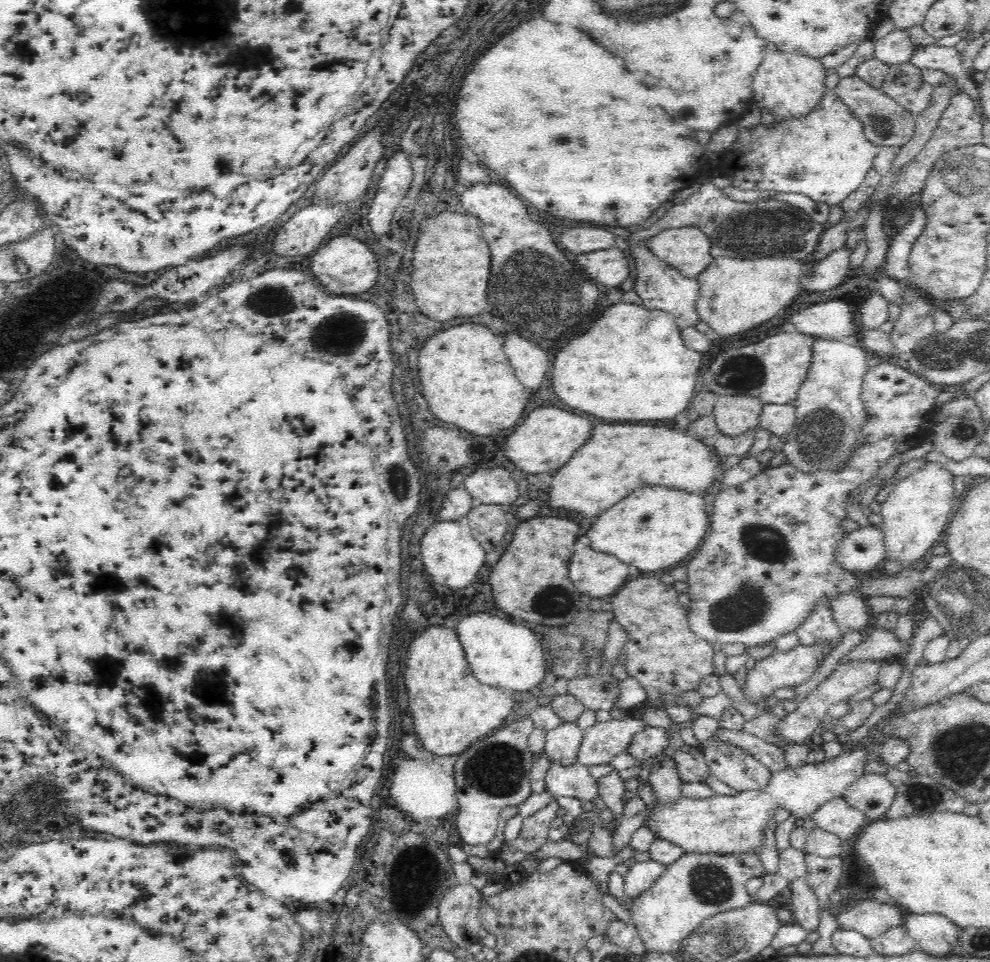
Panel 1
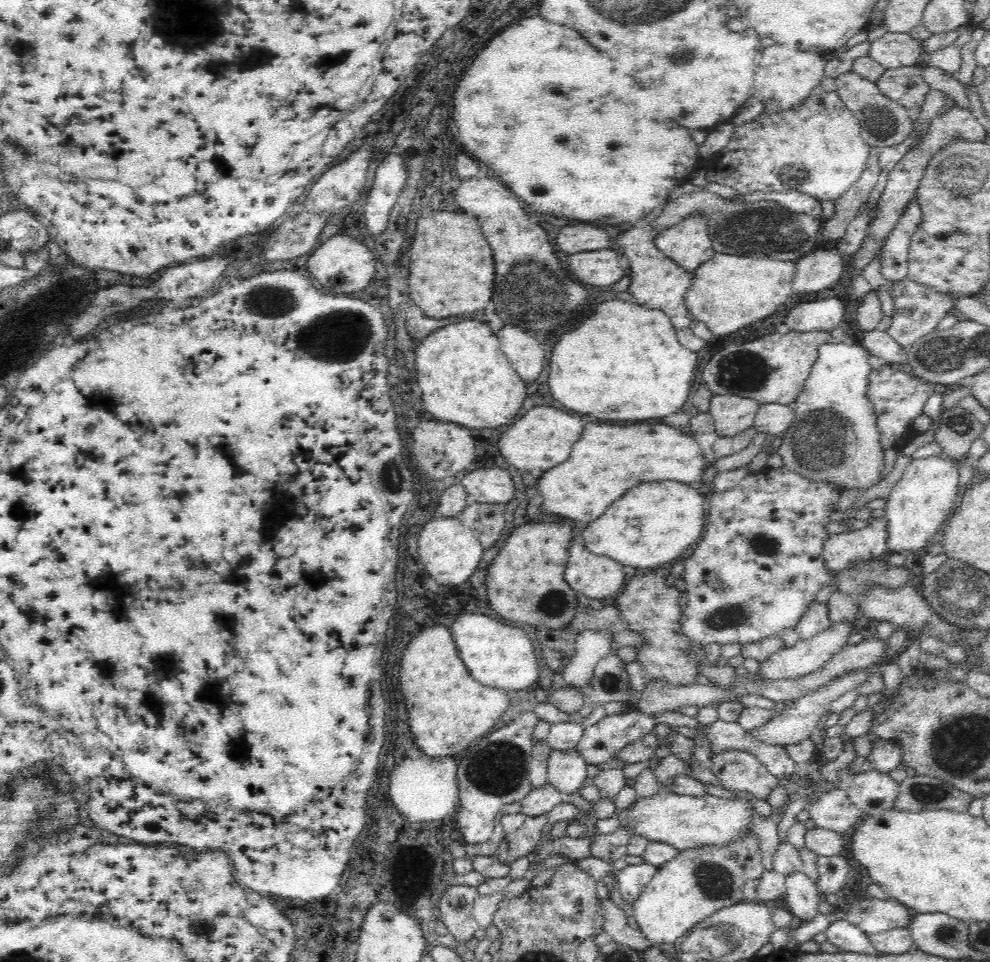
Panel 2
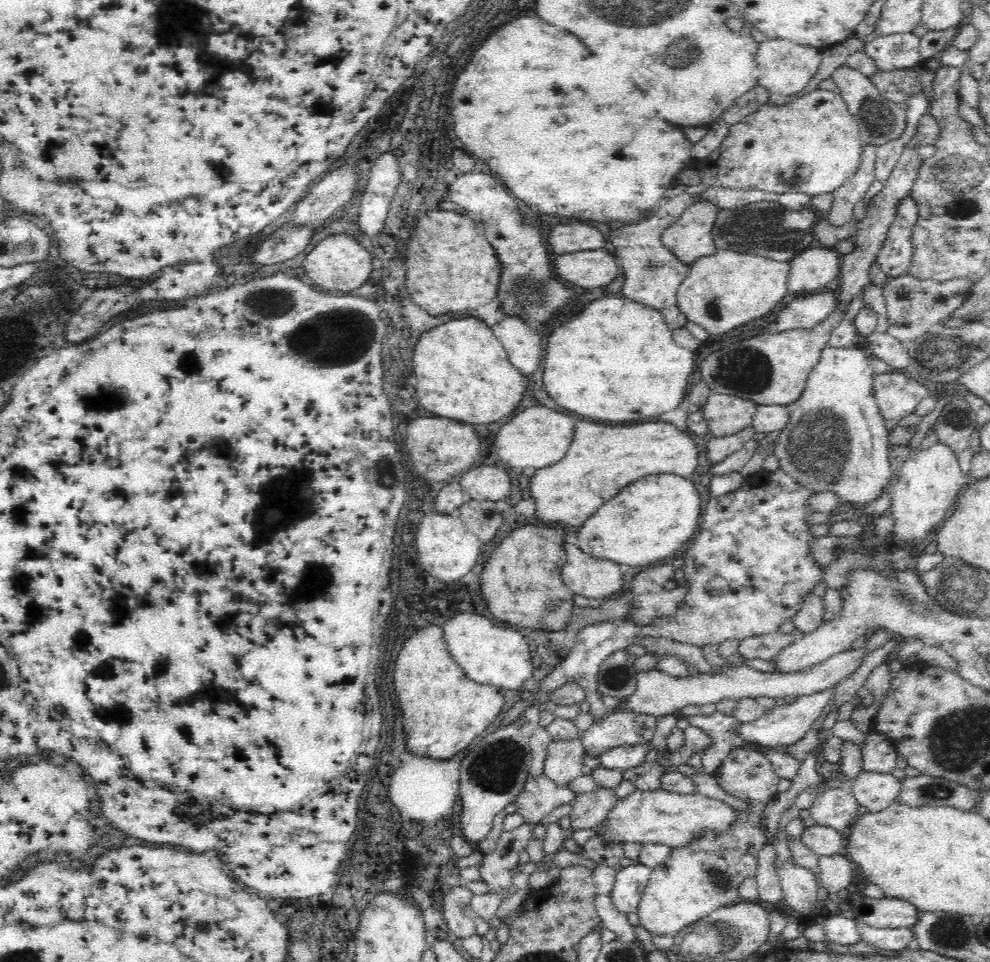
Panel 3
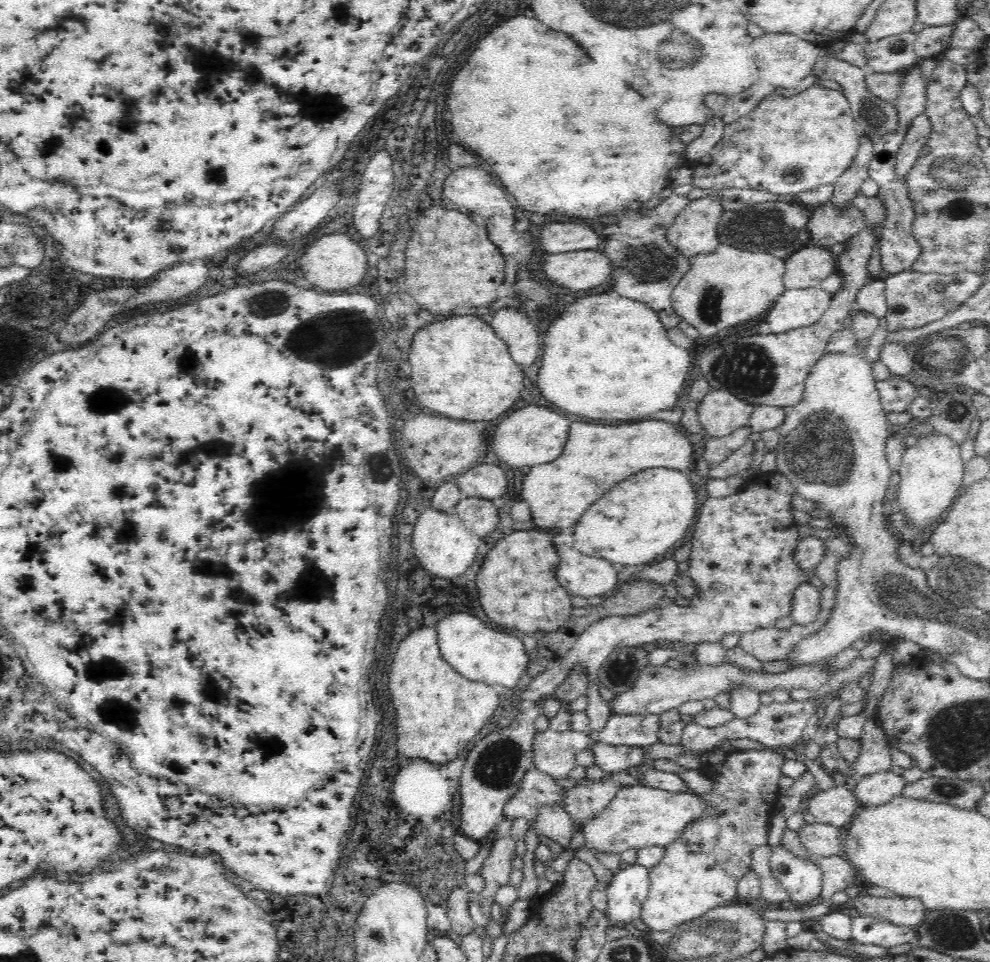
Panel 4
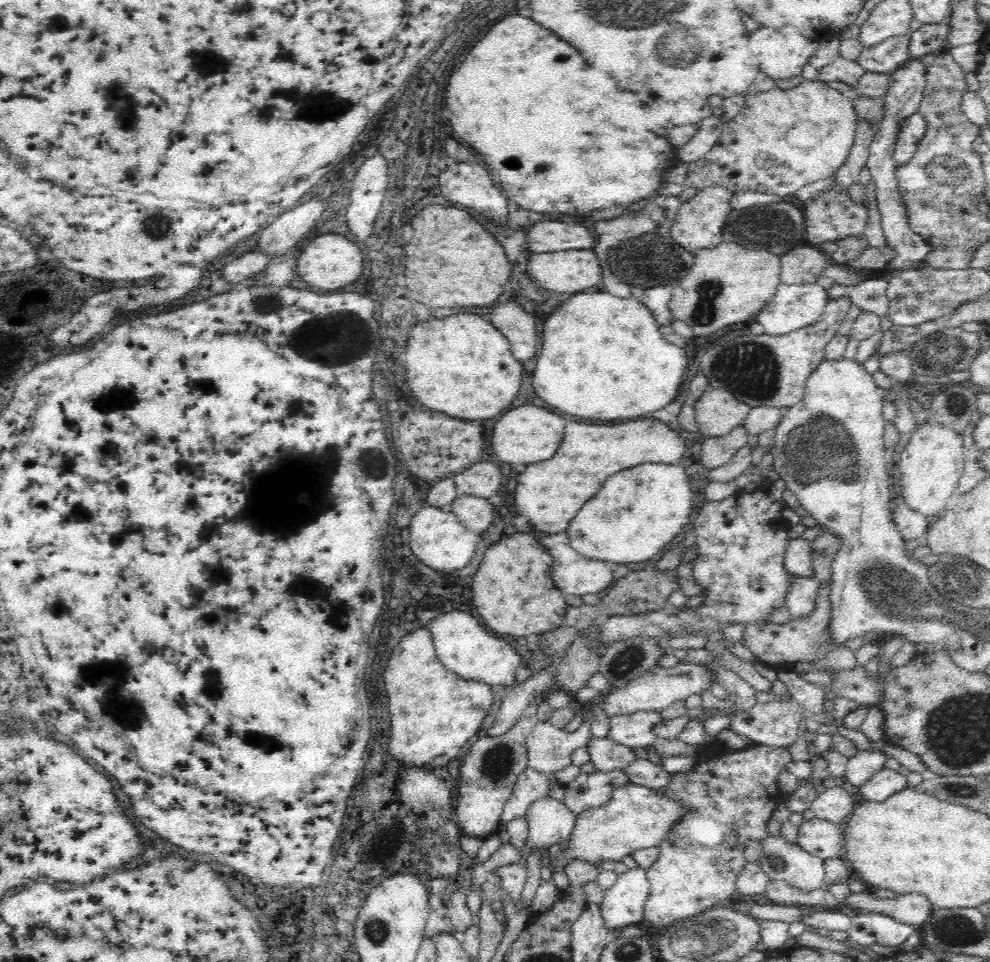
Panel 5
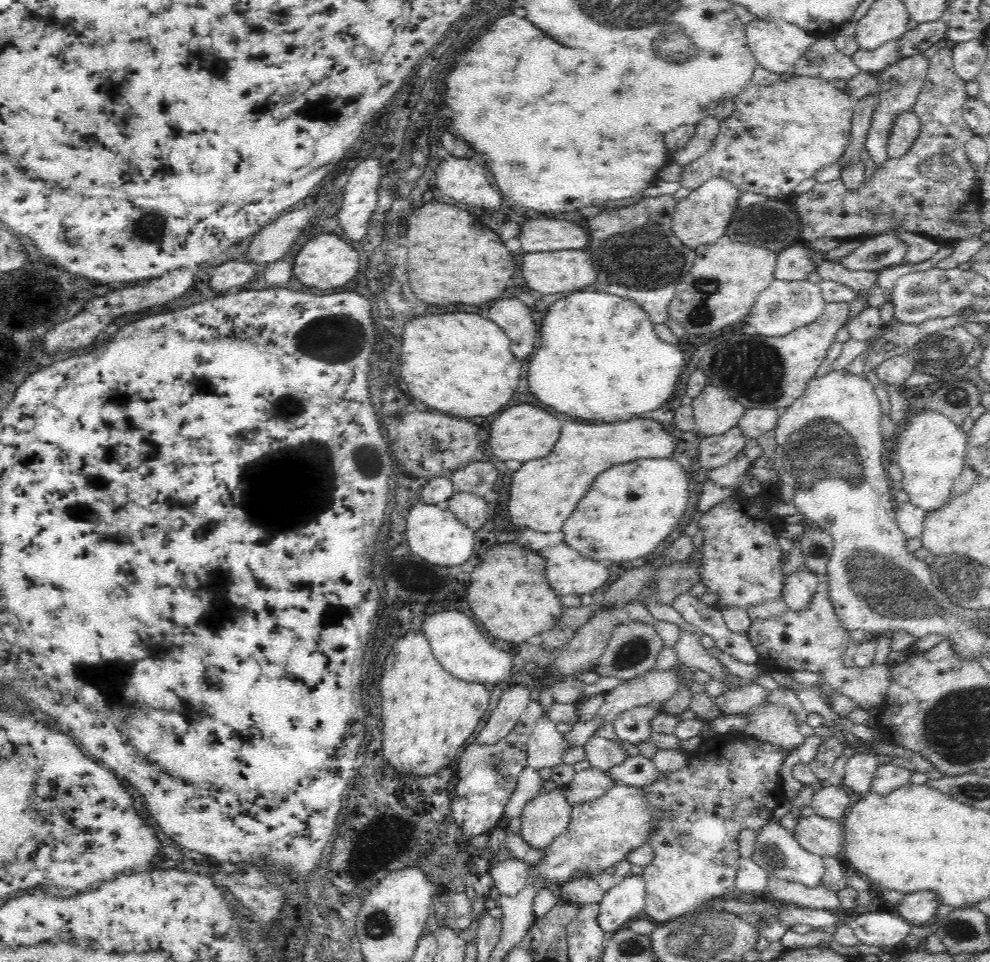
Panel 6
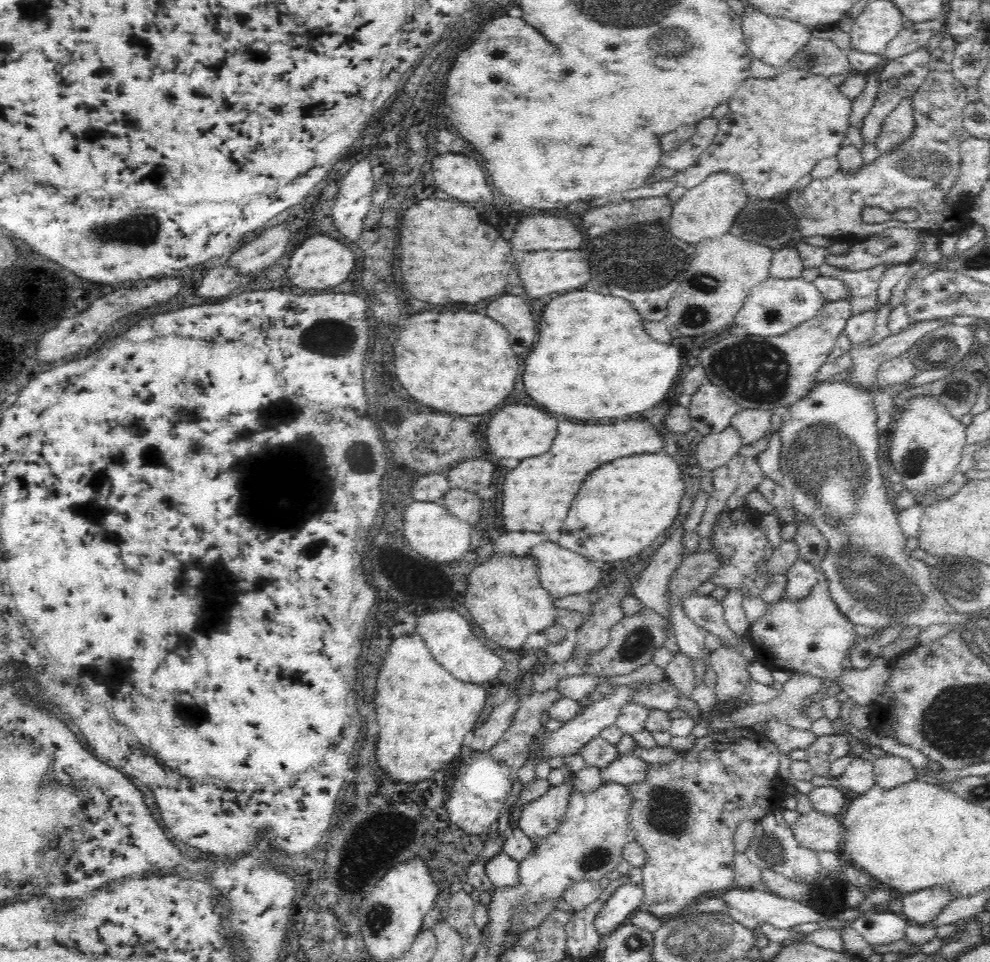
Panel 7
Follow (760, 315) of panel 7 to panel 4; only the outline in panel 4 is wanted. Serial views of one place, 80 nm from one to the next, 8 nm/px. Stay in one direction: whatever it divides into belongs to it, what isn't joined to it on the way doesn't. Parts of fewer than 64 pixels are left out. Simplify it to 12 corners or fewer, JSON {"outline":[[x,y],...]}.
{"outline":[[785,288],[764,314],[774,334],[816,324],[833,295]]}

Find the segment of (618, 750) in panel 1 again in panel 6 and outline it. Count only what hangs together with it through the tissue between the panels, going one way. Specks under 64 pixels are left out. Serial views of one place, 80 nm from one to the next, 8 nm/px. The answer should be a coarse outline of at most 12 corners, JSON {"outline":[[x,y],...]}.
{"outline":[[648,705],[621,713],[613,722],[618,741],[651,740],[659,709]]}

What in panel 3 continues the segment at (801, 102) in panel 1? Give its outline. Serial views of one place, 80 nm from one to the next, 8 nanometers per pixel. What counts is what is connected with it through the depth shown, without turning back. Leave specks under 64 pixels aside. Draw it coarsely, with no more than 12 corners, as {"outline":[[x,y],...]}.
{"outline":[[789,38],[758,44],[757,84],[792,96],[820,68],[822,50]]}

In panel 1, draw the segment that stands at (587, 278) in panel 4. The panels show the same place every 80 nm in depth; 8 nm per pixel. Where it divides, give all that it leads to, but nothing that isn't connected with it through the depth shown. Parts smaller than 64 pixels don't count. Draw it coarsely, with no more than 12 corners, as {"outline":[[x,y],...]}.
{"outline":[[620,248],[578,256],[598,286],[620,286],[629,276]]}

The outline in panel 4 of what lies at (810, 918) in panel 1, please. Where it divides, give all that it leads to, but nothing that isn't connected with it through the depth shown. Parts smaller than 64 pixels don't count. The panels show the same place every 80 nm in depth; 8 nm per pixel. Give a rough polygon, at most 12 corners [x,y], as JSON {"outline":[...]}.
{"outline":[[772,846],[770,871],[797,907],[817,902],[815,858]]}

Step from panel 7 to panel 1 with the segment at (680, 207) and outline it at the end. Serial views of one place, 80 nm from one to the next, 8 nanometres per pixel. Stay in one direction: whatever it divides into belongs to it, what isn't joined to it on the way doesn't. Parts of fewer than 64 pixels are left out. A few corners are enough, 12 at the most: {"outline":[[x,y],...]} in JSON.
{"outline":[[698,227],[667,229],[650,249],[688,279],[712,264]]}

